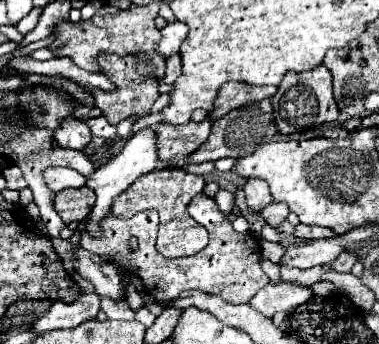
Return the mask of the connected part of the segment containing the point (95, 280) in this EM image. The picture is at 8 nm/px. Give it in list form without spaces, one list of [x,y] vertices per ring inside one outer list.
[[[78,249],[78,261],[76,261],[76,271],[82,279],[94,285],[98,295],[110,297],[114,301],[126,301],[126,295],[122,291],[122,275],[112,267],[110,263],[104,263],[100,257],[86,249]]]

